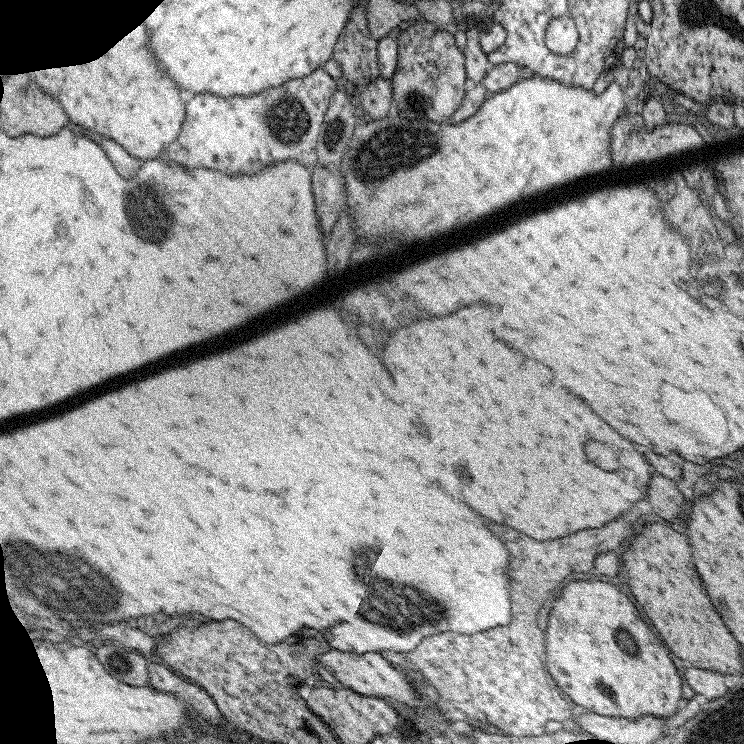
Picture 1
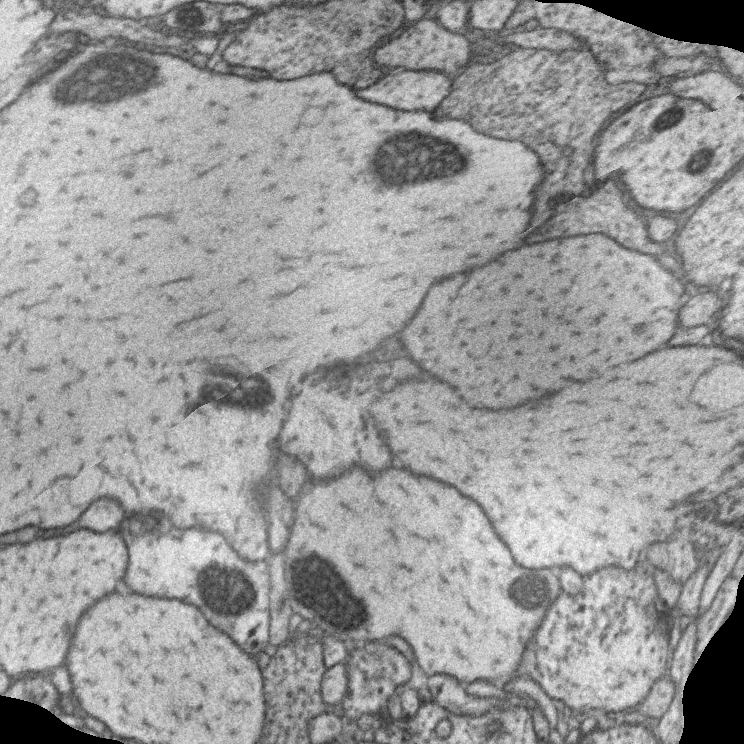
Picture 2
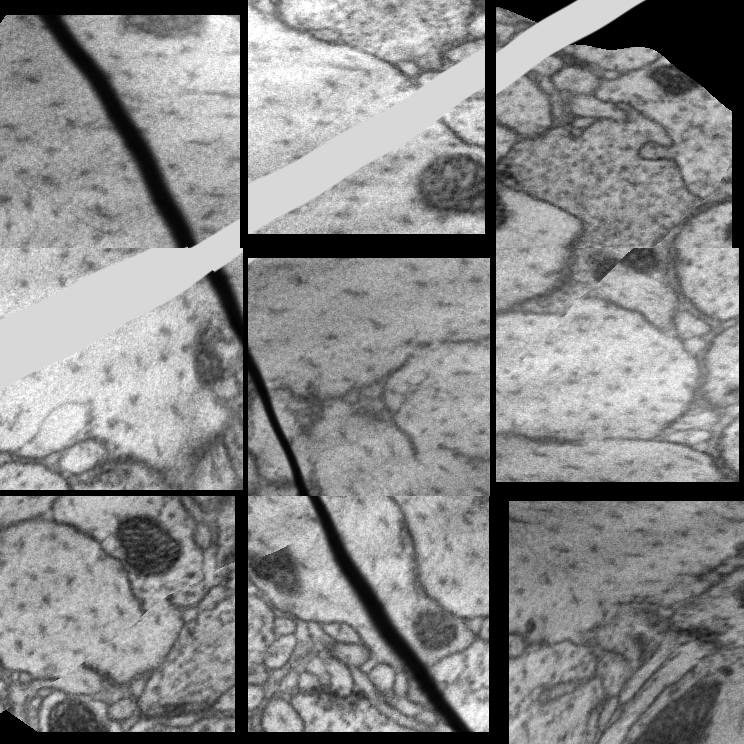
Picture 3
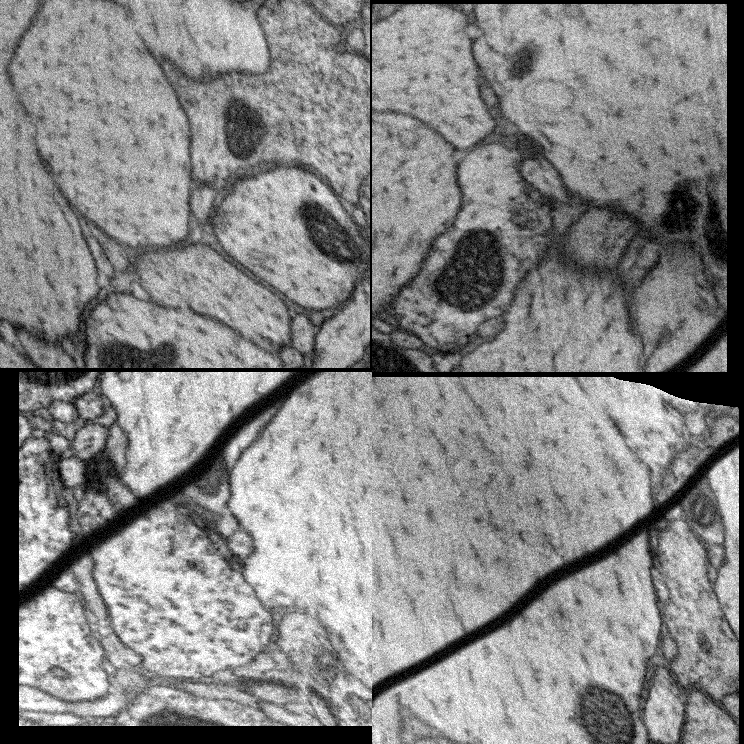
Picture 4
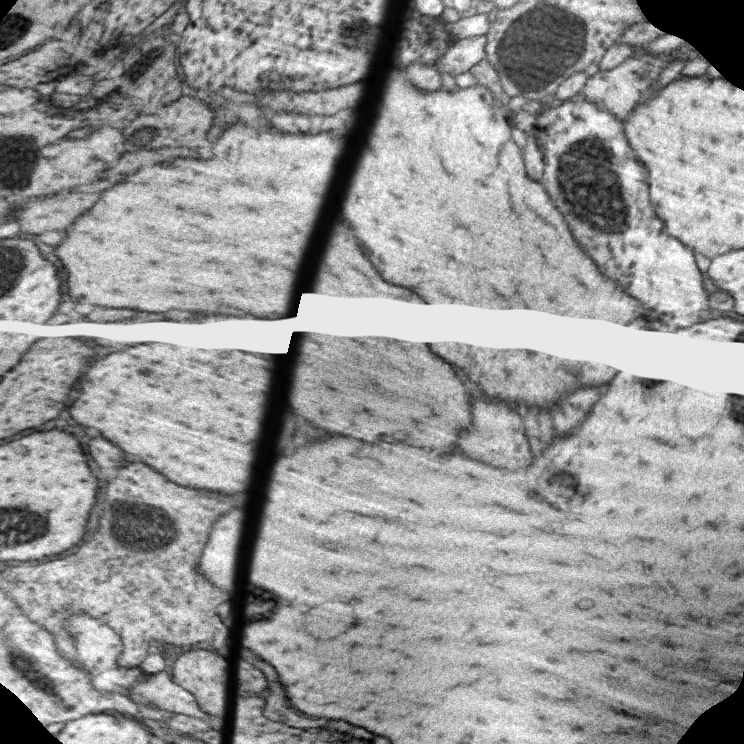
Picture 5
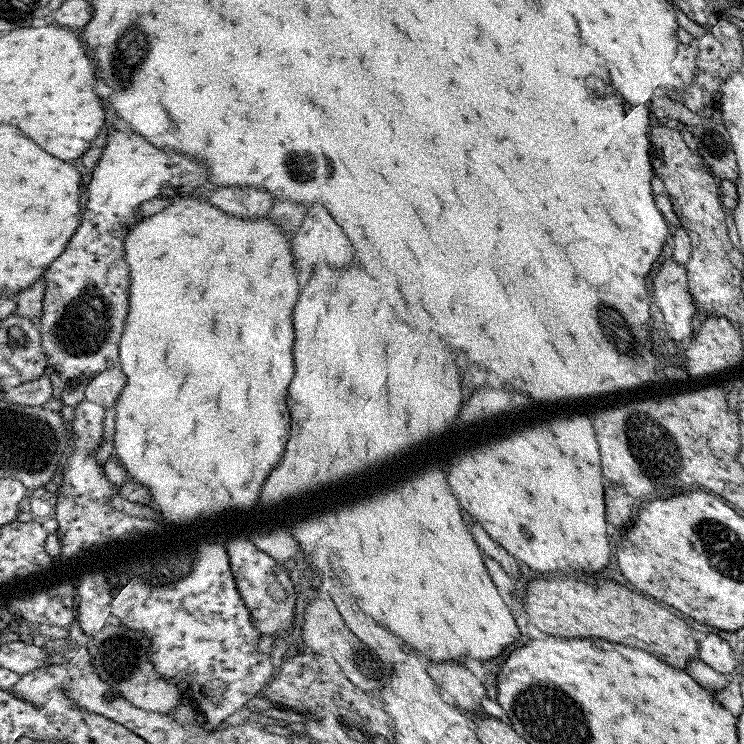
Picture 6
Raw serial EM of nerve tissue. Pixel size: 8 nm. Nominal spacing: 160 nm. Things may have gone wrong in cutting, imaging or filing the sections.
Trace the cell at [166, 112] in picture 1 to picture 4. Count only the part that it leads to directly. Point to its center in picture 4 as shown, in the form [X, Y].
[419, 61]

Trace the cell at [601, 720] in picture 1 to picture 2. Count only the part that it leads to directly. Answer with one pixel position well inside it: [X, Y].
[728, 94]

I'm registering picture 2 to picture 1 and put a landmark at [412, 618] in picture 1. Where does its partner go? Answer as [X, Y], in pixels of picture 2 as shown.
[458, 153]

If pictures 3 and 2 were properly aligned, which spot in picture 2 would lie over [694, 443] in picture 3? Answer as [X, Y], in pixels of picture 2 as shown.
[692, 335]

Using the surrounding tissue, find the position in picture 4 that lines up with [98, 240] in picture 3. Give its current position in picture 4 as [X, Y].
[705, 111]

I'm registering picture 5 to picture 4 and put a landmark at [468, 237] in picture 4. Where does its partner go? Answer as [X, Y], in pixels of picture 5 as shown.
[625, 216]

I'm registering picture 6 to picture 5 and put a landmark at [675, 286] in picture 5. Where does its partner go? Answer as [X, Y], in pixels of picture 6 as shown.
[118, 188]

